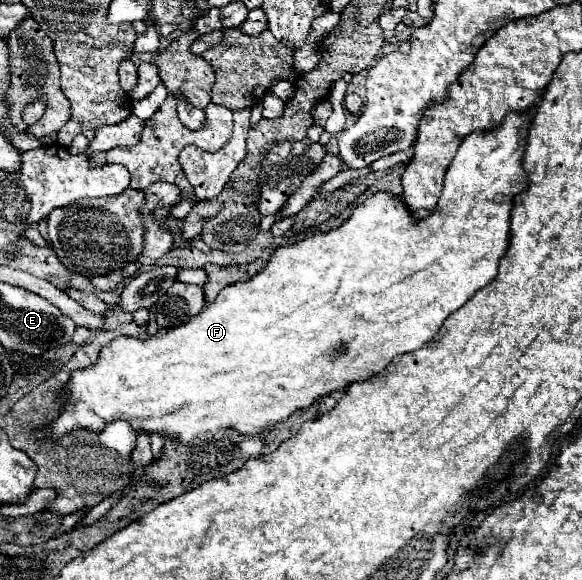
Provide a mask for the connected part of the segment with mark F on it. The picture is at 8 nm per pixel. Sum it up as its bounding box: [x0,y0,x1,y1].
[35,113,529,445]

